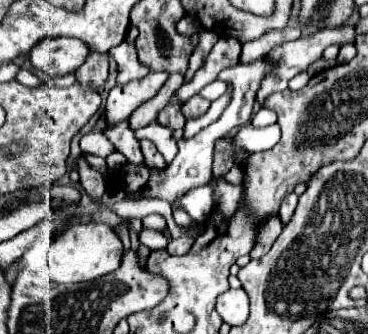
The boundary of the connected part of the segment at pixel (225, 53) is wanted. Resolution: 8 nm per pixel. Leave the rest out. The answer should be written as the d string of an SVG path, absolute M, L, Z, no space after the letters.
M219 38L219 42L213 46L213 50L207 56L207 60L203 62L203 66L191 78L191 82L187 82L179 90L175 90L175 98L181 100L181 104L187 102L203 86L207 86L209 82L213 82L223 68L229 68L229 66L237 64L239 62L239 50L241 50L239 42L229 40L229 38Z

